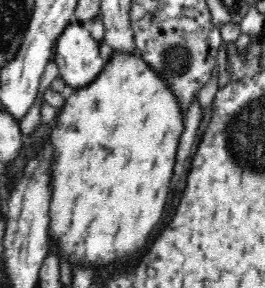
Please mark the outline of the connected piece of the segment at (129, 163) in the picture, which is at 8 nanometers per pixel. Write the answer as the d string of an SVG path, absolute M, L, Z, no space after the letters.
M114 51L111 59L106 63L103 70L91 82L91 85L81 89L74 90L69 97L67 97L65 104L61 108L59 120L55 128L51 129L48 135L49 143L53 146L54 163L51 171L51 201L49 201L49 234L48 245L53 250L59 252L59 260L61 257L68 257L71 267L77 264L89 266L89 268L96 269L100 265L107 265L107 263L123 263L129 261L127 257L135 259L139 253L145 251L145 247L149 245L149 239L153 235L153 229L159 225L159 219L163 215L163 209L167 205L167 197L169 200L171 194L169 187L171 187L171 177L173 177L173 170L177 160L177 145L181 139L181 133L185 129L185 115L181 112L181 104L177 100L173 89L168 85L163 76L159 75L157 70L153 70L143 59L138 52L135 53L120 53Z

